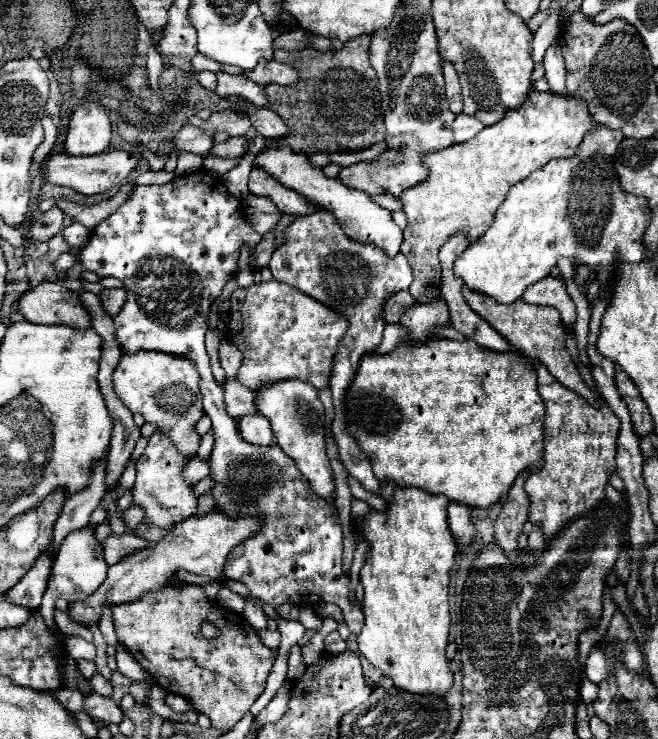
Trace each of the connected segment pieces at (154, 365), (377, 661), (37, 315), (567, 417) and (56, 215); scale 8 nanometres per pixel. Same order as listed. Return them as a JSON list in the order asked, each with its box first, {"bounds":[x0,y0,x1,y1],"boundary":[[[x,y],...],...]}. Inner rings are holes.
[{"bounds":[114,353,202,453],"boundary":[[[136,353],[132,357],[122,357],[114,371],[114,391],[124,401],[124,405],[132,413],[142,413],[148,423],[156,423],[164,435],[172,437],[176,449],[180,449],[182,453],[196,453],[200,445],[200,435],[194,431],[196,421],[202,417],[198,381],[200,375],[196,375],[196,367],[190,361],[168,357],[166,353]]]},{"bounds":[358,487,456,695],"boundary":[[[396,487],[386,511],[370,509],[364,517],[364,539],[368,541],[366,563],[360,569],[364,587],[364,627],[358,633],[358,647],[384,675],[394,679],[394,685],[418,695],[444,695],[452,687],[448,669],[446,645],[450,629],[448,613],[448,581],[456,563],[456,543],[448,533],[446,509],[450,501],[444,495],[430,495],[416,487]]]},{"bounds":[20,283,92,329],"boundary":[[[40,283],[20,297],[20,313],[36,325],[68,325],[90,329],[92,319],[80,301],[80,295],[60,283]]]},{"bounds":[524,383,620,543],"boundary":[[[544,383],[540,395],[546,403],[544,463],[540,471],[528,477],[524,491],[530,497],[528,521],[540,525],[548,543],[570,521],[590,513],[592,505],[606,501],[608,479],[616,473],[614,457],[620,421],[606,403],[596,409],[560,383]]]},{"bounds":[30,207,64,241],"boundary":[[[52,207],[50,211],[38,215],[34,225],[32,225],[32,229],[30,229],[32,239],[36,239],[36,241],[48,241],[50,237],[60,233],[62,221],[64,221],[64,213],[58,207]]]}]

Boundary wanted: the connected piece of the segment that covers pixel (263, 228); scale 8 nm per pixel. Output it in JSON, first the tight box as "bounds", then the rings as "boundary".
{"bounds":[246,195,282,235],"boundary":[[[248,195],[248,209],[246,209],[248,221],[256,227],[260,235],[266,235],[276,227],[276,223],[282,219],[282,213],[276,209],[276,205],[268,197],[256,197]]]}

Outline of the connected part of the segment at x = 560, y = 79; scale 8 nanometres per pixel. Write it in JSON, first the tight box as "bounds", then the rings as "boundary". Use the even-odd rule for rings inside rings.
{"bounds":[544,45,566,93],"boundary":[[[552,45],[546,51],[544,57],[544,69],[546,69],[546,81],[550,85],[552,93],[566,93],[566,69],[564,69],[564,59],[560,53],[560,45]]]}

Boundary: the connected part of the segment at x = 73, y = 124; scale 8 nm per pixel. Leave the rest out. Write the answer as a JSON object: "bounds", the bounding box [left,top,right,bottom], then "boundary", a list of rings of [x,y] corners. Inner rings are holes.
{"bounds":[68,97,110,155],"boundary":[[[86,97],[70,117],[68,155],[96,155],[110,145],[110,117],[98,97]]]}

